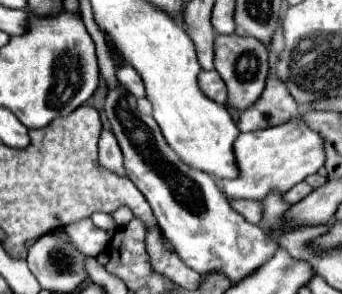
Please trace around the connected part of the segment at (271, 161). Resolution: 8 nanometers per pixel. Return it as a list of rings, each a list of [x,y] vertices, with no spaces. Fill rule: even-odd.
[[[302,114],[280,126],[240,134],[234,144],[234,152],[240,168],[240,178],[220,182],[222,192],[228,198],[262,200],[274,188],[280,192],[288,192],[306,176],[316,174],[326,162],[324,140],[320,138],[320,134],[308,128],[308,124],[302,120]]]

